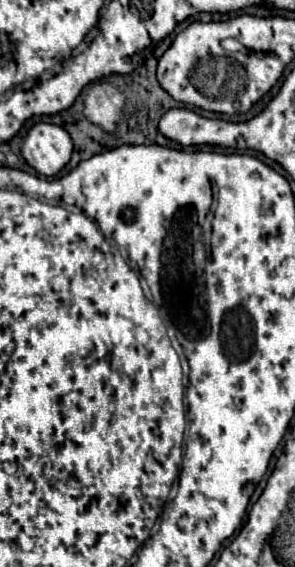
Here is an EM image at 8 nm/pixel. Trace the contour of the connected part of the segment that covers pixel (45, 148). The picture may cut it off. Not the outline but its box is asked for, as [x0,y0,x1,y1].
[21,123,71,175]

